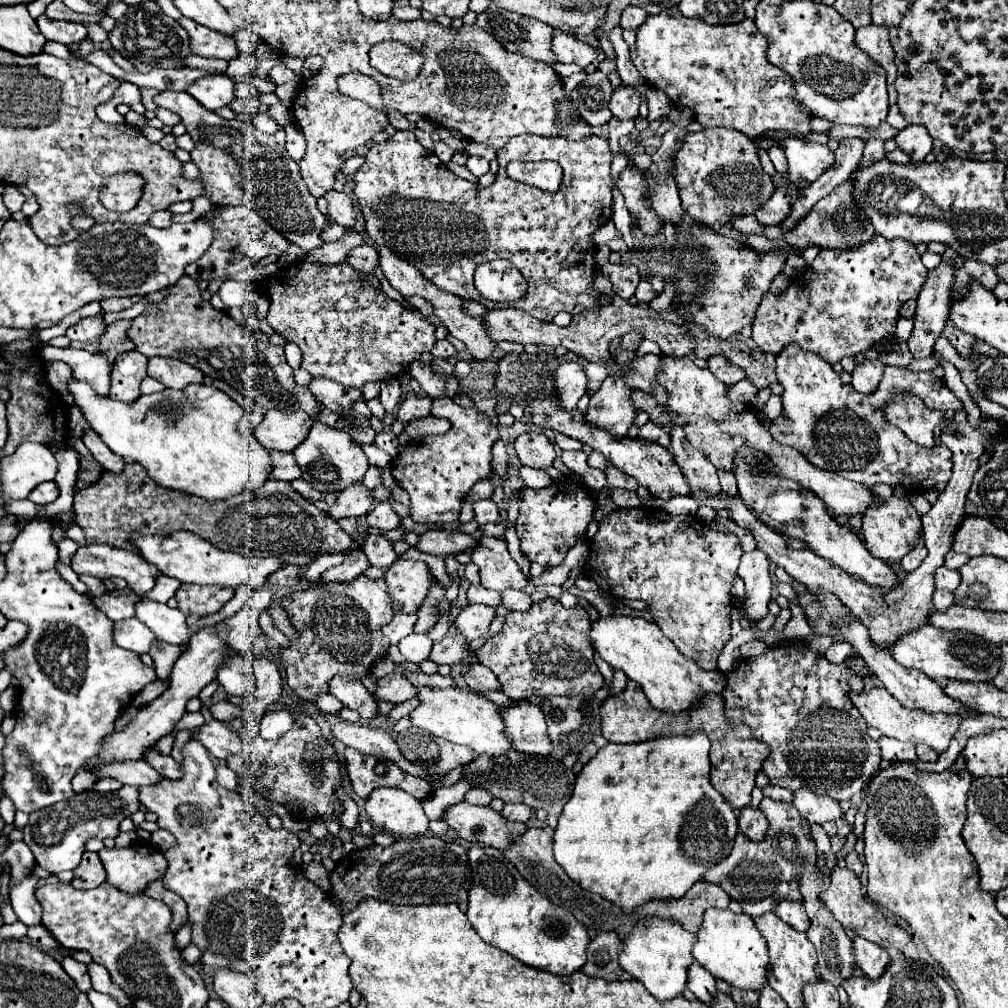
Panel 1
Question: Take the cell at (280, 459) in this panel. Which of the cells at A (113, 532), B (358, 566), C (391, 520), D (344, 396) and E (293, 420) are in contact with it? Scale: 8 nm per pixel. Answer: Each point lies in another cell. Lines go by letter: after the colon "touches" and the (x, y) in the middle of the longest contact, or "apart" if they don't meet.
A: touches (278, 480)
B: apart
C: apart
D: apart
E: touches (280, 451)

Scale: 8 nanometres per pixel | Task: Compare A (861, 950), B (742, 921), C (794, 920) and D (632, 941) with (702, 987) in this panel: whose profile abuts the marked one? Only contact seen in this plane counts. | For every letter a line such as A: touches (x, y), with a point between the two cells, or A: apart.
A: apart
B: touches (705, 969)
C: apart
D: touches (687, 972)

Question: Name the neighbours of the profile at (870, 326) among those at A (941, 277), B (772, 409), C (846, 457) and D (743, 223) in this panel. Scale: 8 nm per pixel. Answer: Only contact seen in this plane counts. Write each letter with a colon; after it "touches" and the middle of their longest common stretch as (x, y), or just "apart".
A: touches (922, 284)
B: apart
C: touches (806, 350)
D: apart

